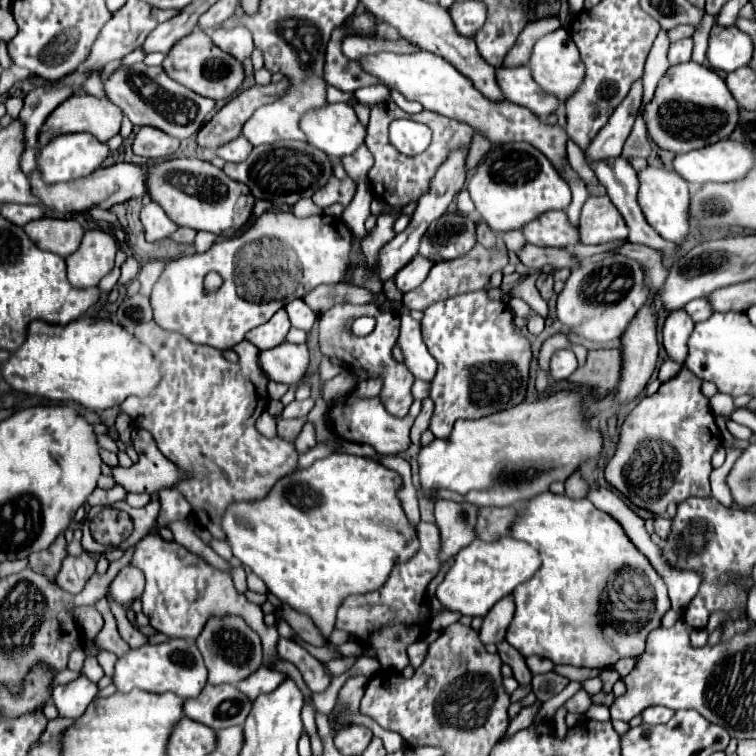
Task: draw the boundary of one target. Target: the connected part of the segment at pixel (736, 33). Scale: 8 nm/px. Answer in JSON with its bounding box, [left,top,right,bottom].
[706,26,752,72]

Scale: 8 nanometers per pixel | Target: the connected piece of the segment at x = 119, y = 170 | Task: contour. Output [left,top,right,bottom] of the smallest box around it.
[30,164,146,212]

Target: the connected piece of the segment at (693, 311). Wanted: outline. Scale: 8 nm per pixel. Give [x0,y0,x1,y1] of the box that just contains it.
[684,298,714,322]

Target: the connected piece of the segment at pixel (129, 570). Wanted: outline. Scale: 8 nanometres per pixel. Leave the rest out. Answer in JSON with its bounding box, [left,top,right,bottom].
[110,564,144,604]

